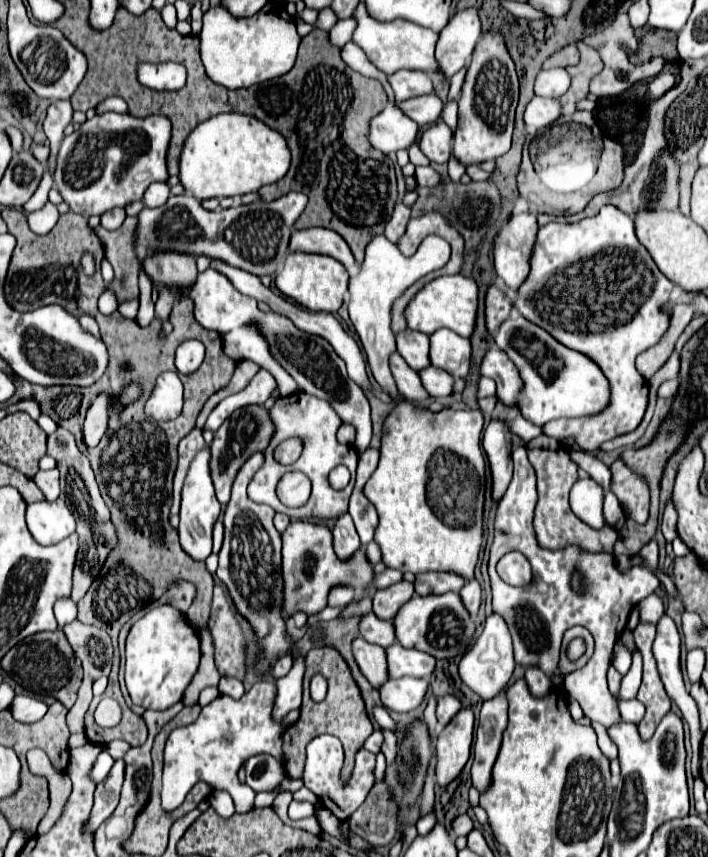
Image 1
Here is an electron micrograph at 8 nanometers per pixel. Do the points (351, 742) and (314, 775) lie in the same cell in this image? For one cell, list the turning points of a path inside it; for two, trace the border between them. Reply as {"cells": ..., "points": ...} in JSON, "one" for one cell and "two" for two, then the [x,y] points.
{"cells":"two","points":[[331,734],[333,736],[336,736],[341,741],[342,747],[344,749],[345,762],[342,770],[342,777]]}

